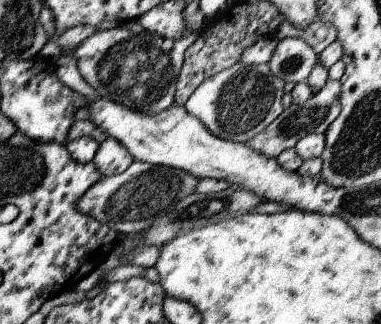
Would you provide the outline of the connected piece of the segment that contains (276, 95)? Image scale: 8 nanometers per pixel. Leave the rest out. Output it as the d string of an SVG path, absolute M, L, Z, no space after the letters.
M239 61L231 68L204 80L192 92L183 108L199 119L213 136L245 144L250 137L265 130L284 111L284 86L284 80L272 75L267 64L244 64Z

